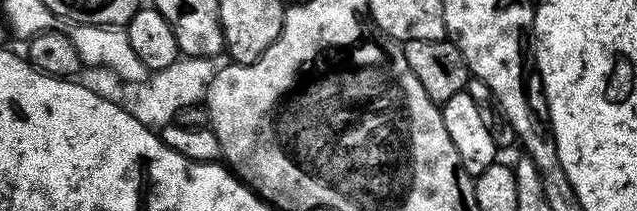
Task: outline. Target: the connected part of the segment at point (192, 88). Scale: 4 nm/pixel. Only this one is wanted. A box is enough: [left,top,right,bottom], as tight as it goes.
[77,54,216,129]

